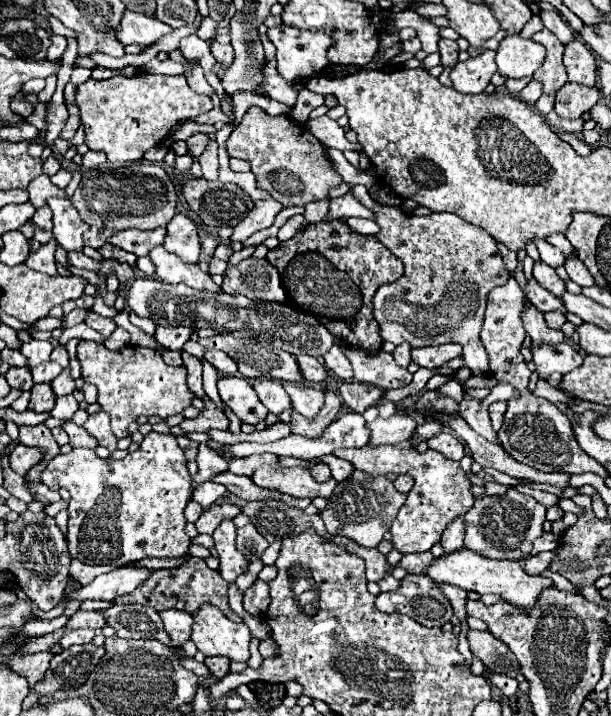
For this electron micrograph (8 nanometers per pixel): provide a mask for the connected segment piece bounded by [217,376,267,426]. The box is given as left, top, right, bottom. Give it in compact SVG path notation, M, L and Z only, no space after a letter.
M227 376L217 380L219 396L221 400L239 416L241 422L247 424L259 424L267 416L267 408L257 400L257 394L253 392L251 384L237 376Z

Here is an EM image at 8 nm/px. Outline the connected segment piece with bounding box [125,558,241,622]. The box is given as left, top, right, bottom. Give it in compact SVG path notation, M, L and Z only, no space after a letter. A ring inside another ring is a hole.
M189 558L181 568L155 570L153 576L149 580L145 580L145 584L141 588L137 588L137 592L125 596L125 602L139 602L143 606L153 606L157 612L167 610L167 608L177 608L177 610L185 610L189 614L197 612L197 608L207 602L207 604L221 608L221 612L229 620L241 622L241 616L237 616L227 604L227 582L221 578L221 574L217 570L207 568L205 560L201 560L201 558Z

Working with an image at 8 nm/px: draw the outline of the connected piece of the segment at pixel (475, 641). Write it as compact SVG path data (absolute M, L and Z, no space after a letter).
M467 630L467 642L469 642L469 650L479 656L479 660L483 662L487 672L511 672L511 670L519 670L519 662L517 656L507 648L507 644L503 644L501 640L497 640L491 632L479 632L479 630Z

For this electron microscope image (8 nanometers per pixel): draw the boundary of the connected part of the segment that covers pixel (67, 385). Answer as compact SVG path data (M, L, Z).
M69 366L63 368L63 372L51 382L55 396L65 396L65 394L71 394L75 390L75 380L71 378L71 372L69 370L71 370Z

